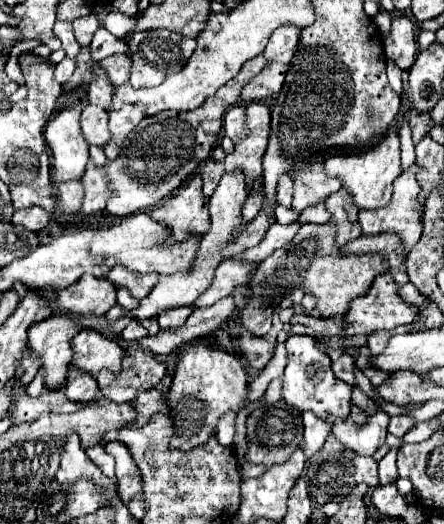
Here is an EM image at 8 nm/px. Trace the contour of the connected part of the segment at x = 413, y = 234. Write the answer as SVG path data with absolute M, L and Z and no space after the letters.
M410 165L394 181L392 199L384 209L376 209L376 213L358 213L362 235L376 235L392 229L400 235L408 253L422 233L422 213L416 213L416 197L420 197L420 185L416 181L416 165Z

